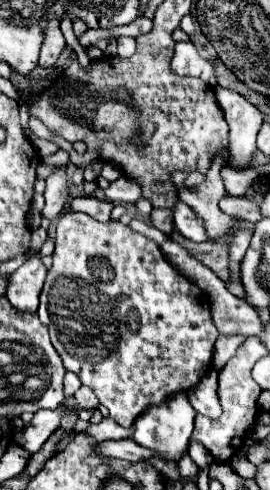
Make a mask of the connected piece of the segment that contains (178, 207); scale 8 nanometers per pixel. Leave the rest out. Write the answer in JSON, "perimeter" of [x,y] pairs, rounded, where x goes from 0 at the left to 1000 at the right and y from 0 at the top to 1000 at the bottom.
{"perimeter":[[[667,410],[644,418],[644,455],[652,455],[652,471],[674,476],[689,488],[726,492],[726,496],[770,492],[763,463],[756,463],[756,451],[741,447],[741,439],[719,435],[696,418],[681,418]]]}

